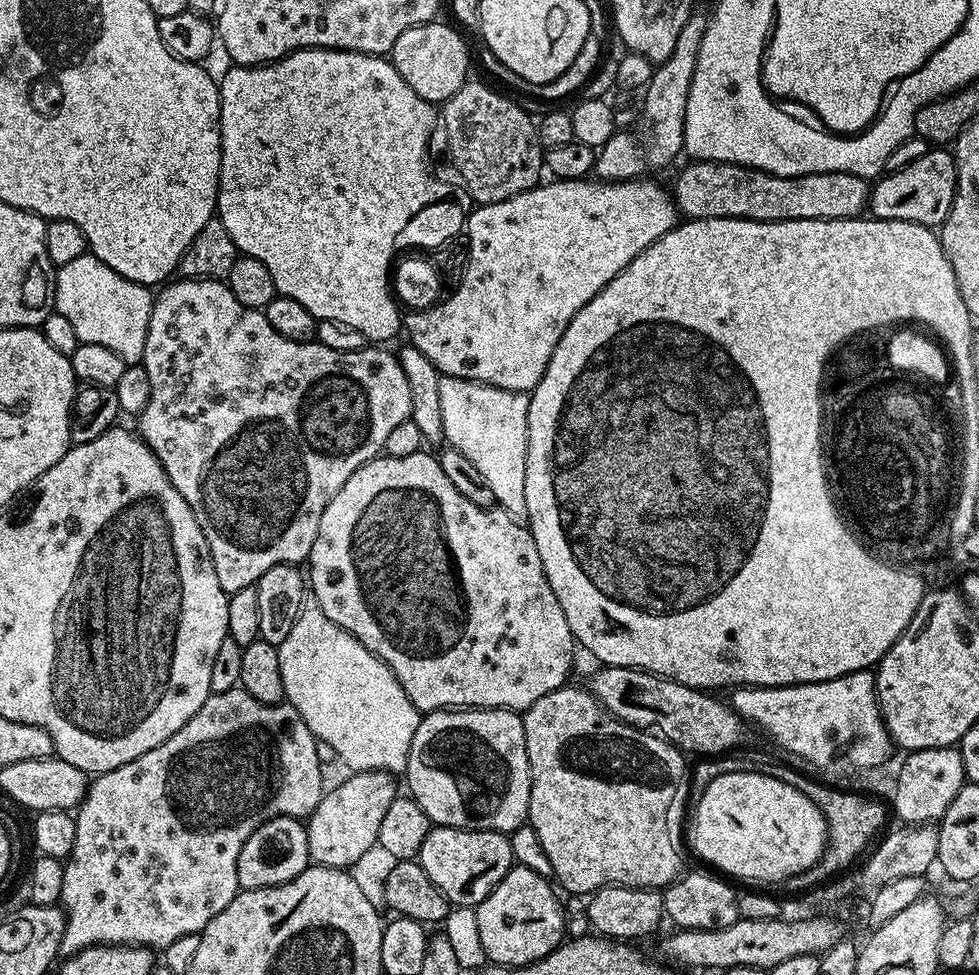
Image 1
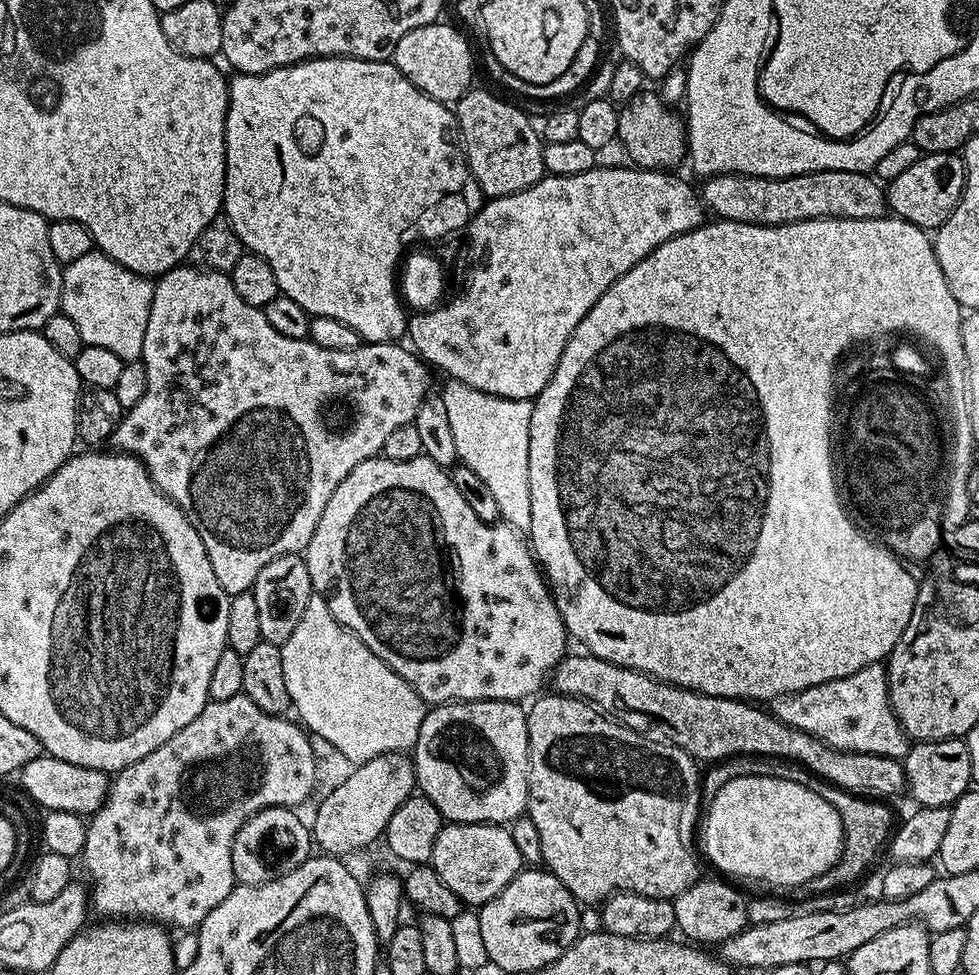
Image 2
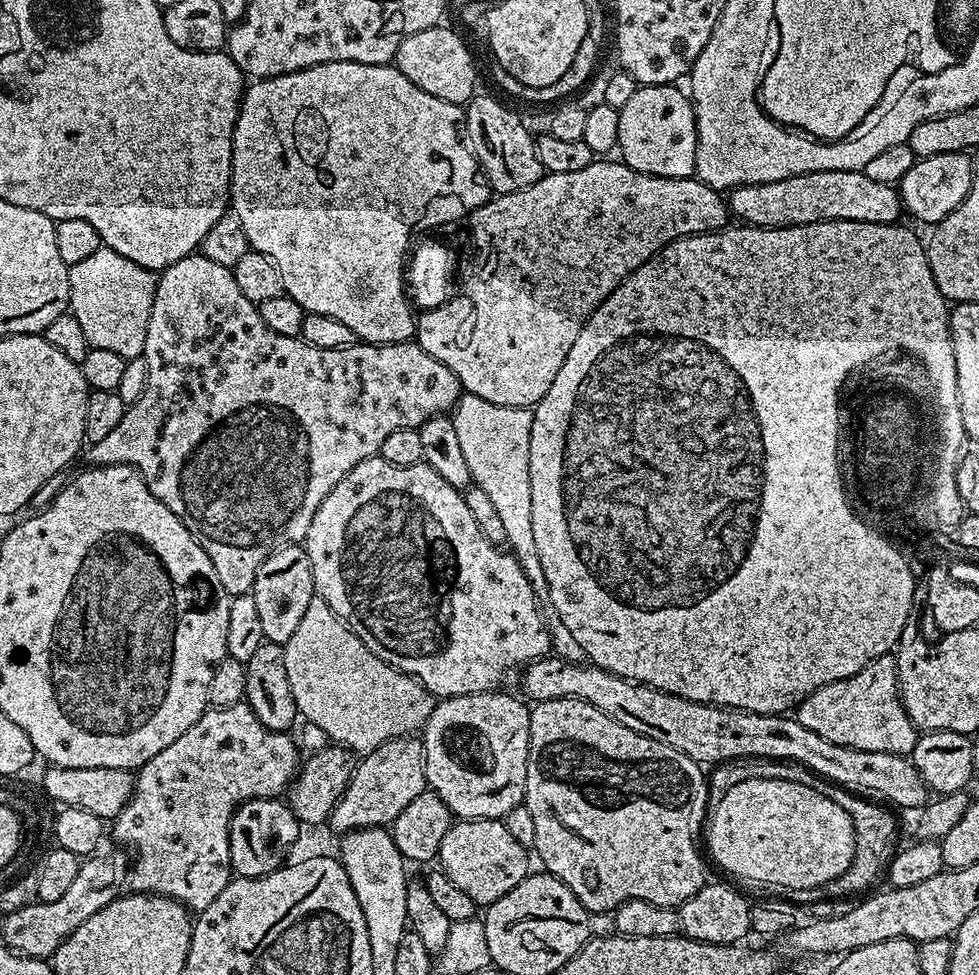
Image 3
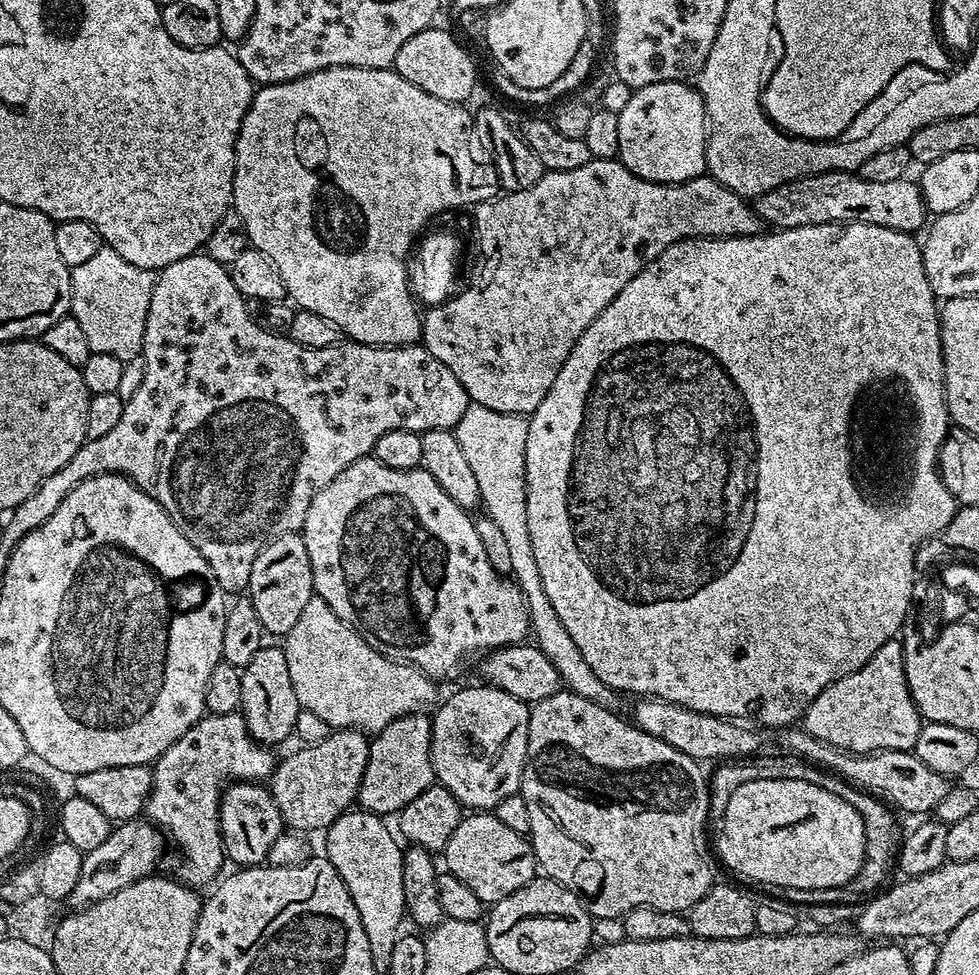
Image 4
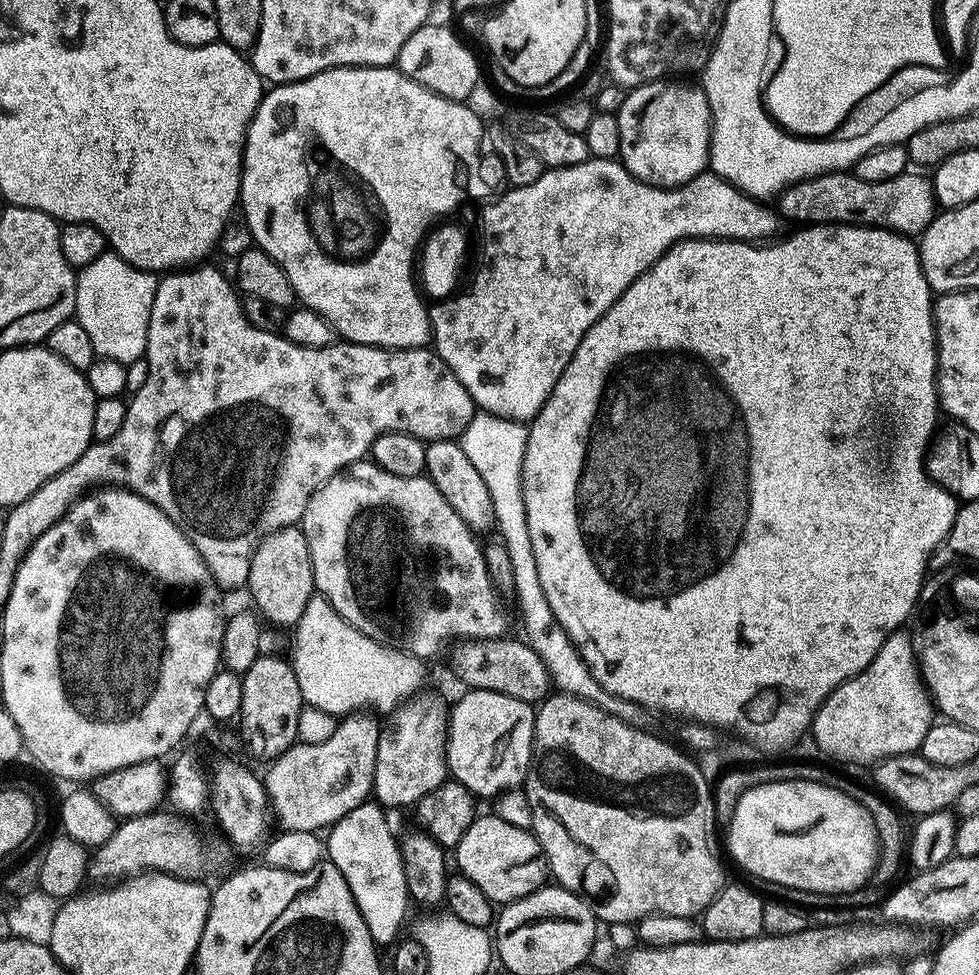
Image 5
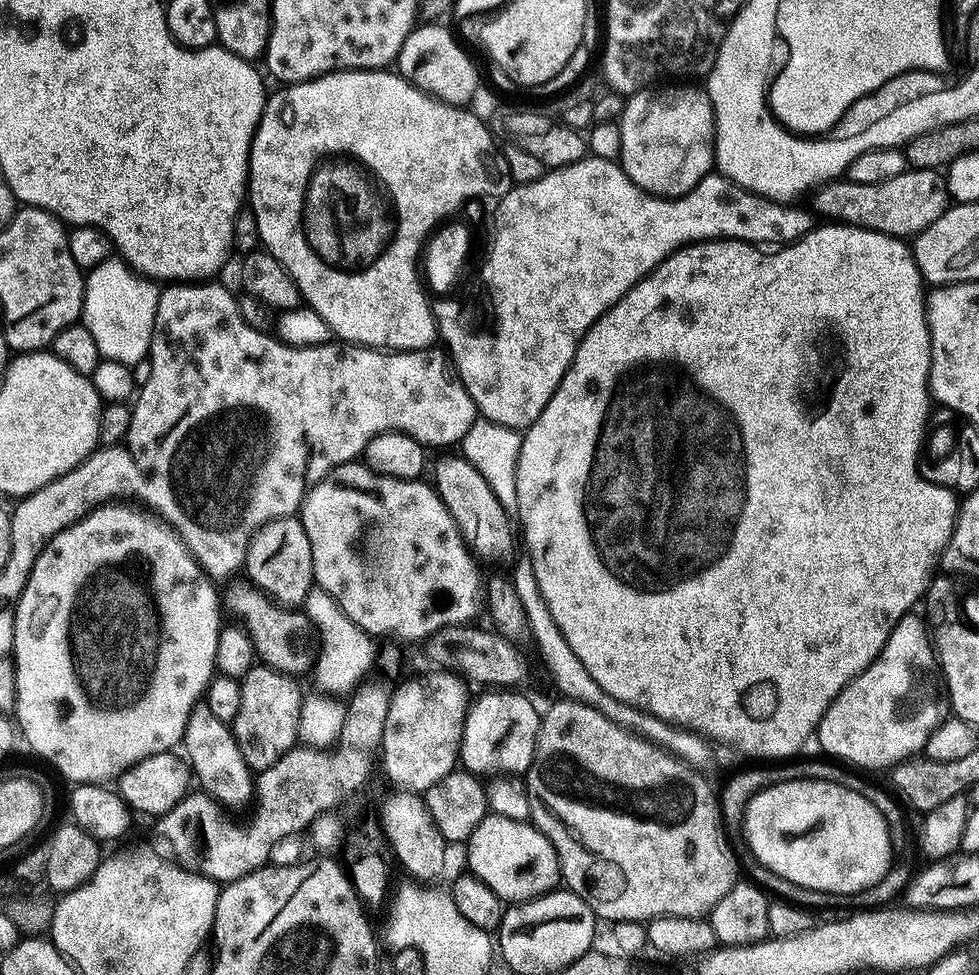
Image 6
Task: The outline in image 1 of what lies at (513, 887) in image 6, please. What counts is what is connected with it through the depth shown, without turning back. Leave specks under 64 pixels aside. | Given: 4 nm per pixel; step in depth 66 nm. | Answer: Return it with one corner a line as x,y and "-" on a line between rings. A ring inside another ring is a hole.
432,827
422,842
418,857
426,878
442,890
449,905
458,908
475,908
492,893
494,886
514,866
508,836
503,832
471,832
465,828

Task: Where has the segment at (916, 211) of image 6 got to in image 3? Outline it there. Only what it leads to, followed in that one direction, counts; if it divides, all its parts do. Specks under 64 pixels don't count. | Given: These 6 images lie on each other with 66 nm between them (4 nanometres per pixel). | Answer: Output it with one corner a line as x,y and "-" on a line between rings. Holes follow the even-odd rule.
863,170
808,172
778,182
744,184
727,193
728,210
737,221
753,228
793,228
831,220
894,224
902,216
899,191
893,185
873,182

